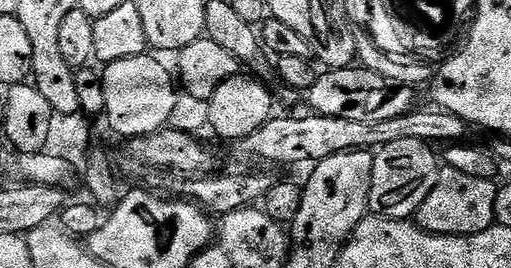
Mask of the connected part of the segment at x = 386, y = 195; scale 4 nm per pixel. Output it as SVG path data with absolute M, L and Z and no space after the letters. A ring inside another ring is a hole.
M403 138L399 142L382 144L380 148L376 149L371 174L371 194L369 195L369 210L372 215L380 216L382 220L409 220L416 217L419 206L423 206L427 194L431 194L431 190L435 190L439 179L439 173L437 173L439 156L438 154L436 156L429 148L432 147L424 140Z

